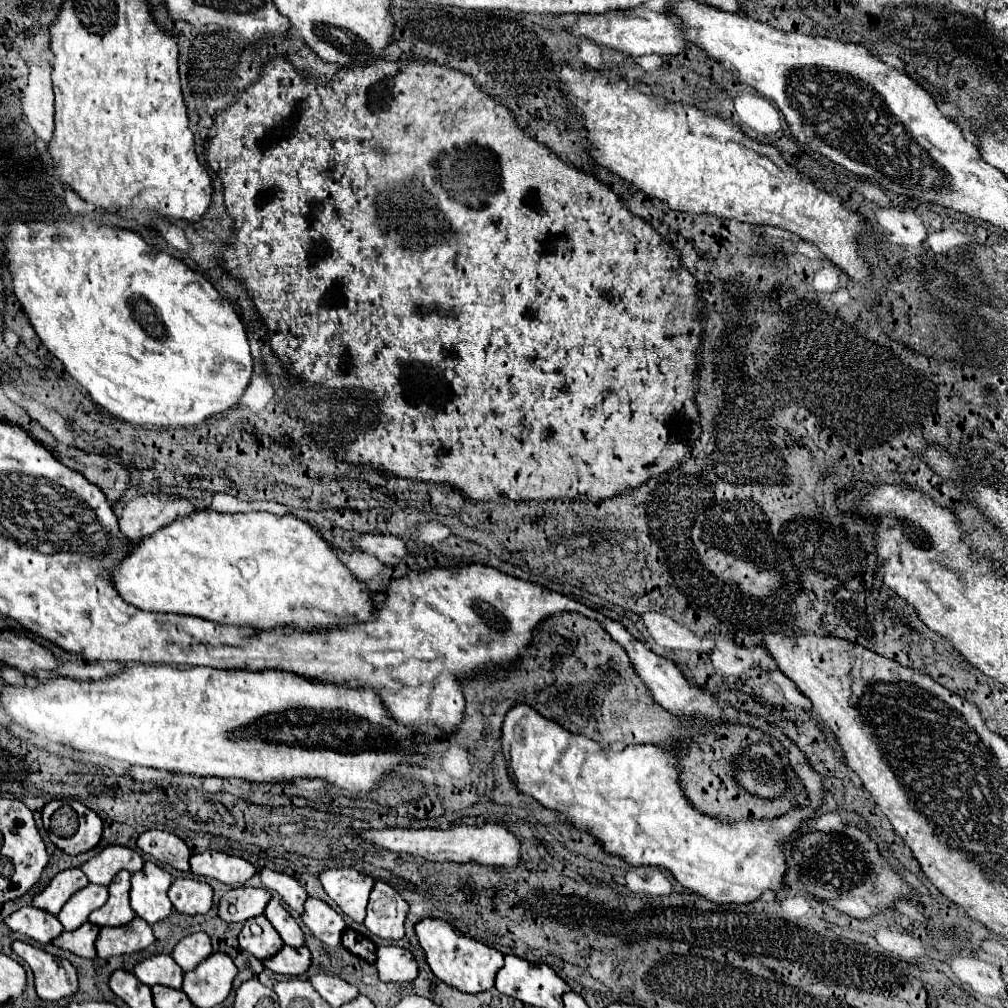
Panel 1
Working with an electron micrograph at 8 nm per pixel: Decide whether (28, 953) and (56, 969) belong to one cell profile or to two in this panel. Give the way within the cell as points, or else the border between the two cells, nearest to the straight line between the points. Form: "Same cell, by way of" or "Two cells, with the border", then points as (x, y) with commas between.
Same cell, by way of (47, 959)

